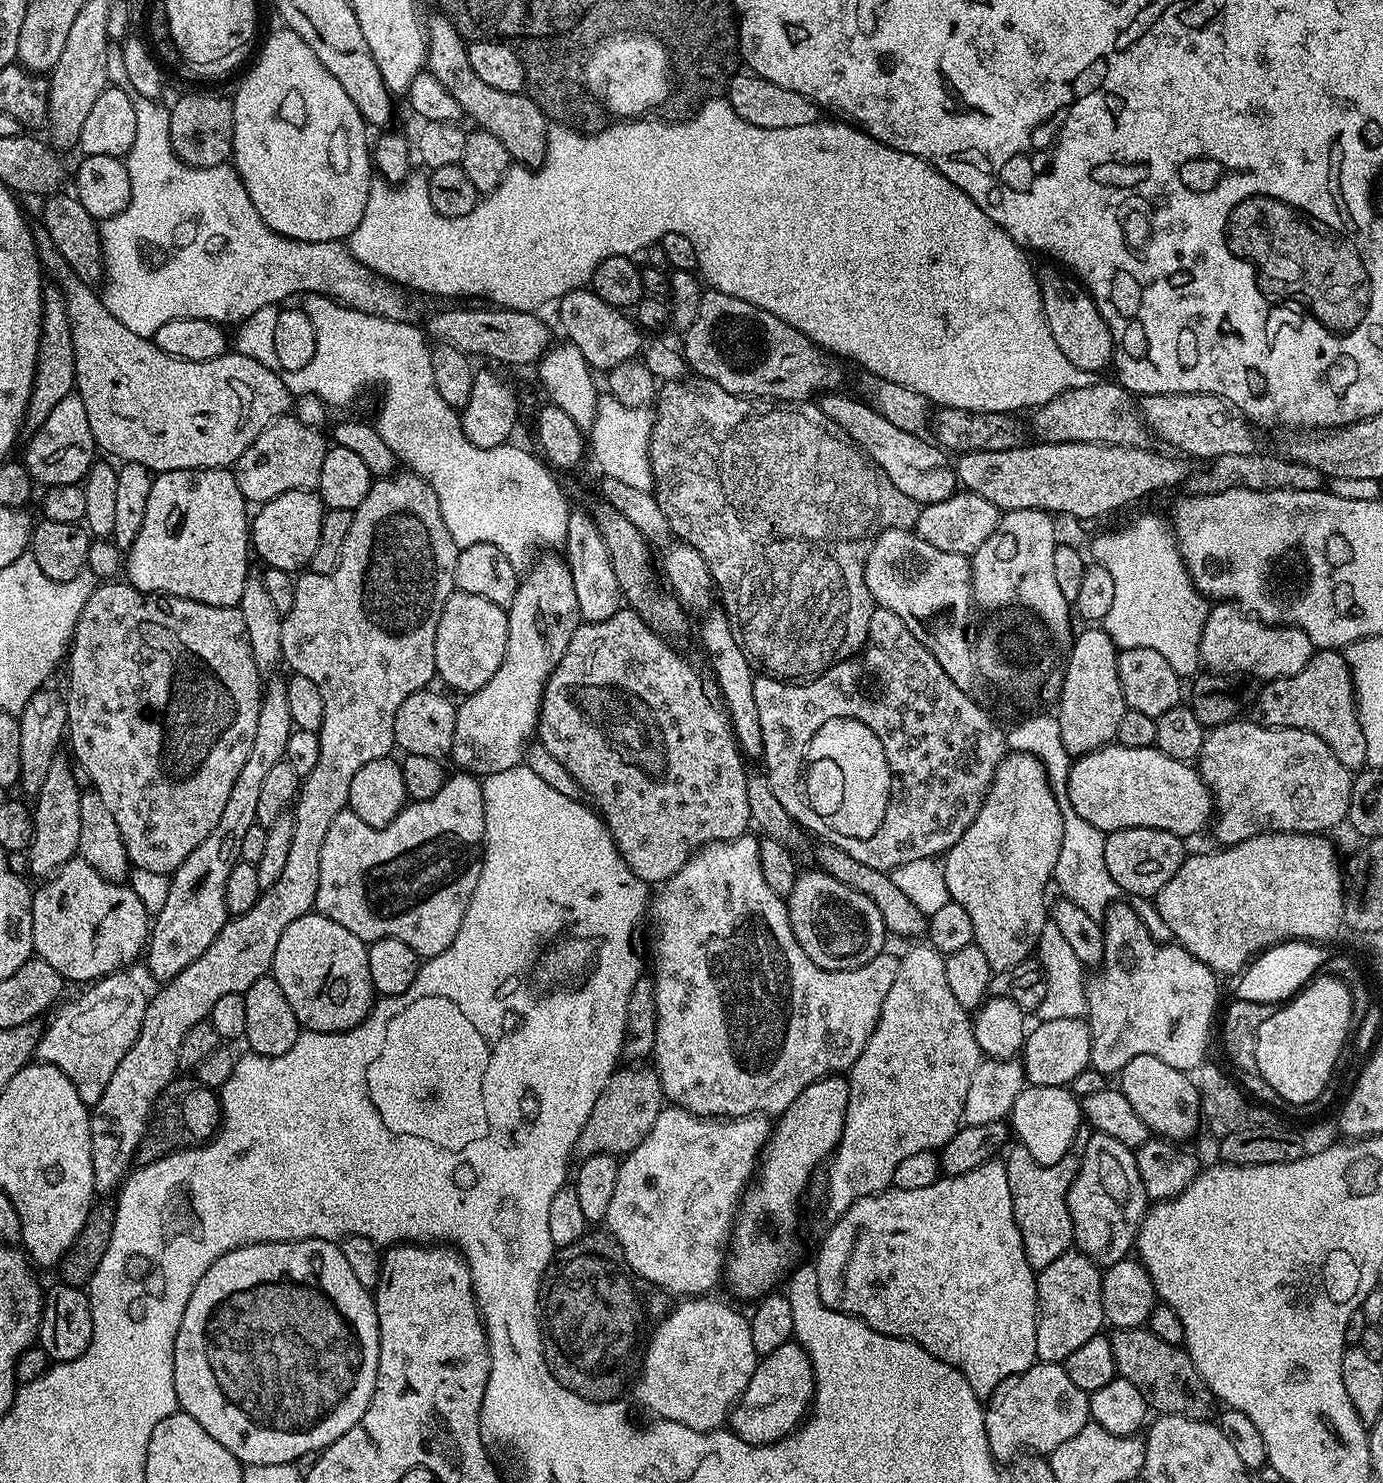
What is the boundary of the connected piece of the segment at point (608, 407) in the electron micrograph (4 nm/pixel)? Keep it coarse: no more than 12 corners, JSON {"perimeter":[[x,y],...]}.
{"perimeter":[[597,403],[603,475],[652,492],[648,408]]}

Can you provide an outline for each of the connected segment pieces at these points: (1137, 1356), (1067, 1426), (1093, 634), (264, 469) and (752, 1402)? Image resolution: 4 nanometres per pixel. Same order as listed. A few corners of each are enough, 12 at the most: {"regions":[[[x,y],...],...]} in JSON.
{"regions":[[[1115,1329],[1117,1377],[1153,1413],[1208,1420],[1212,1391],[1183,1347]],[[1063,1364],[1006,1378],[983,1409],[993,1459],[1051,1454],[1089,1424]],[[1077,635],[1054,709],[1073,758],[1113,743],[1126,711],[1116,644]],[[282,416],[234,465],[253,505],[315,489],[325,433]],[[800,1344],[759,1357],[730,1413],[748,1444],[807,1417],[816,1383]]]}

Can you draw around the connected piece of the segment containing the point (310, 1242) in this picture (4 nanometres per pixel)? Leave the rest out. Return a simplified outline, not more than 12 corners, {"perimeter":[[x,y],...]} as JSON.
{"perimeter":[[335,1239],[222,1254],[174,1394],[241,1465],[366,1414],[380,1331]]}

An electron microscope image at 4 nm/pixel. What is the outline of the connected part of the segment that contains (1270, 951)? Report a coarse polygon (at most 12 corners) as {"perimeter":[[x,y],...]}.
{"perimeter":[[1284,941],[1239,975],[1235,997],[1280,1004],[1329,961],[1323,945]]}

